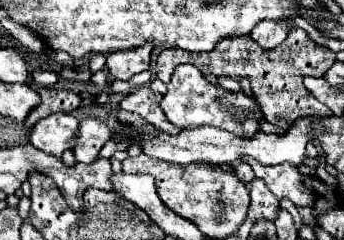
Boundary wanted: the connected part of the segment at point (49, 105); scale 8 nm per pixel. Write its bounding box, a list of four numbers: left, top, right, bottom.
[27,87,81,127]

